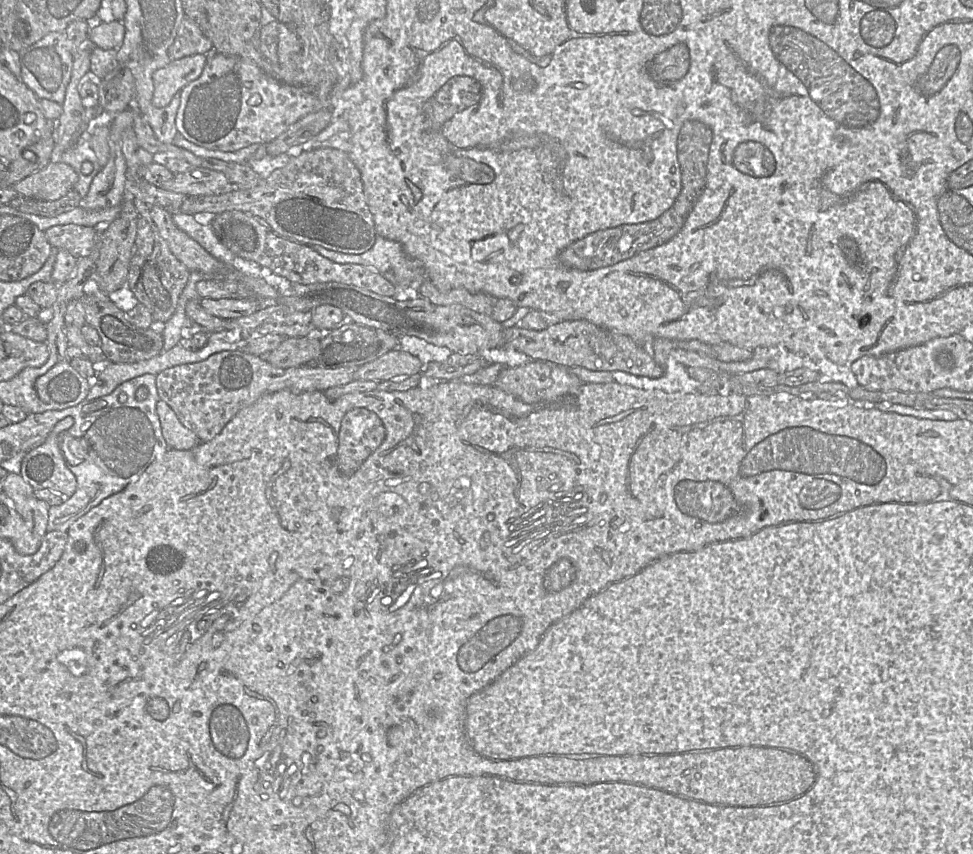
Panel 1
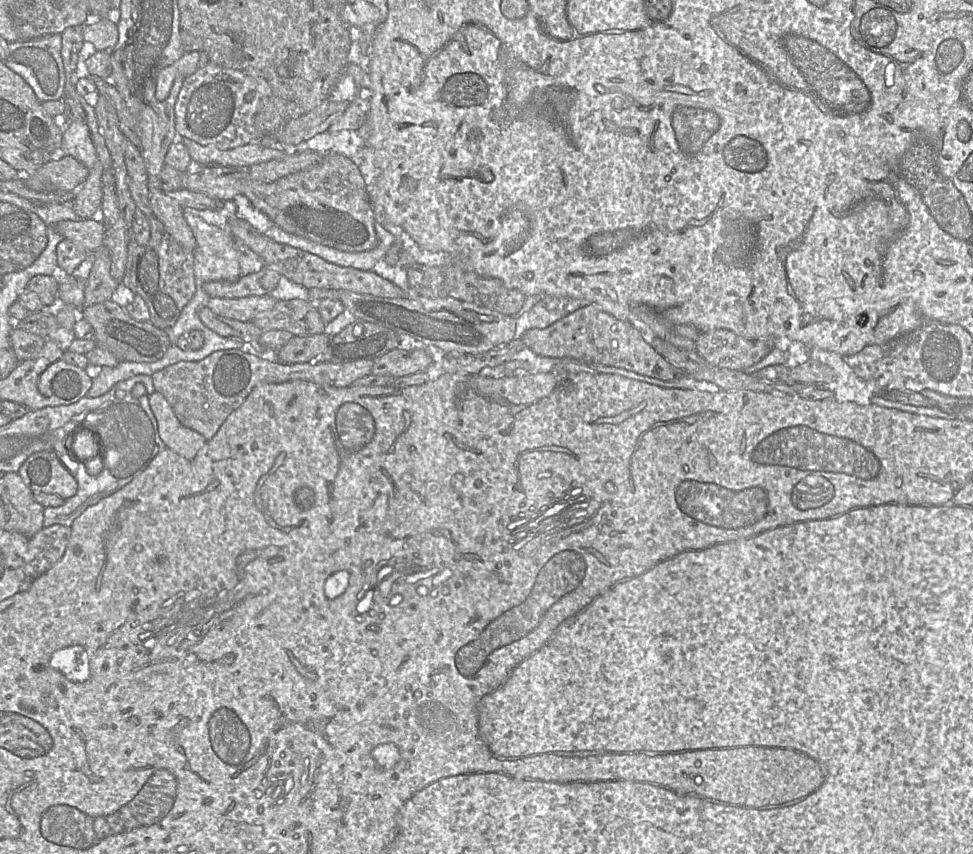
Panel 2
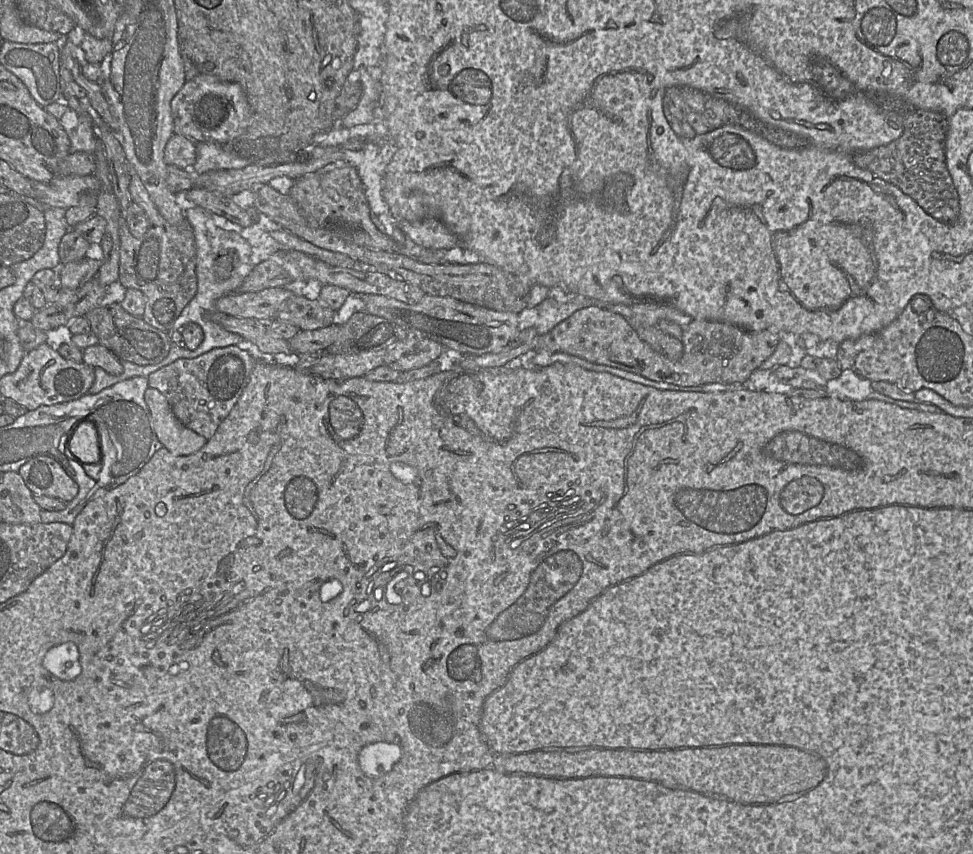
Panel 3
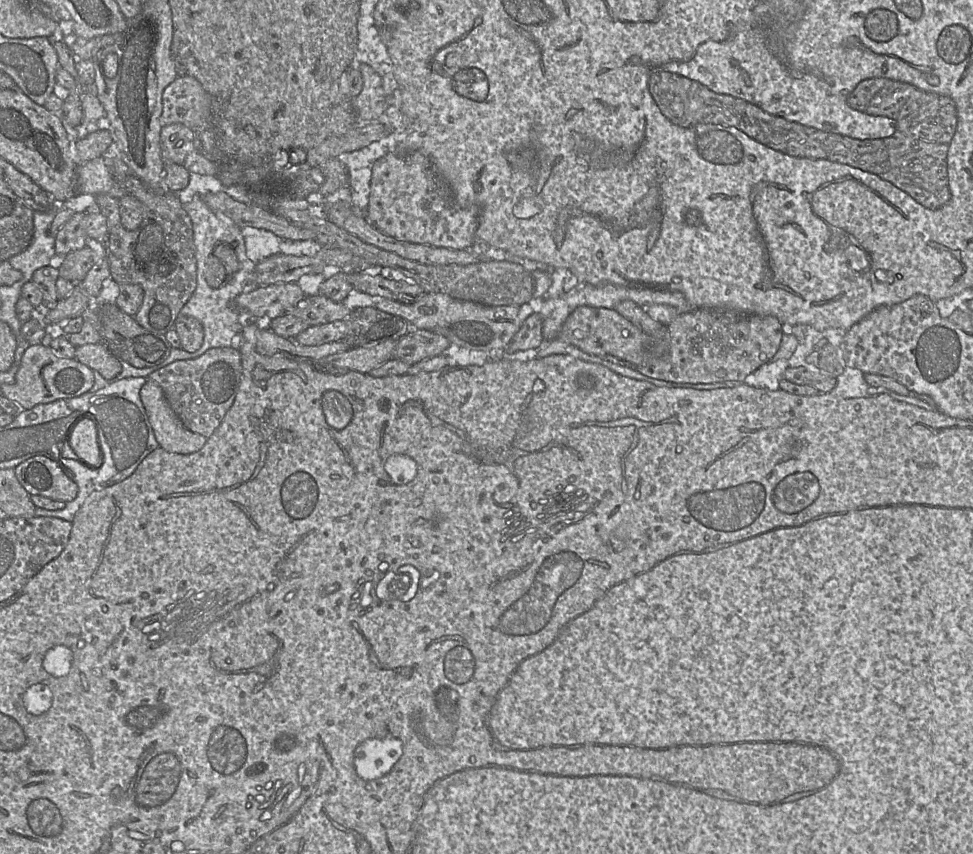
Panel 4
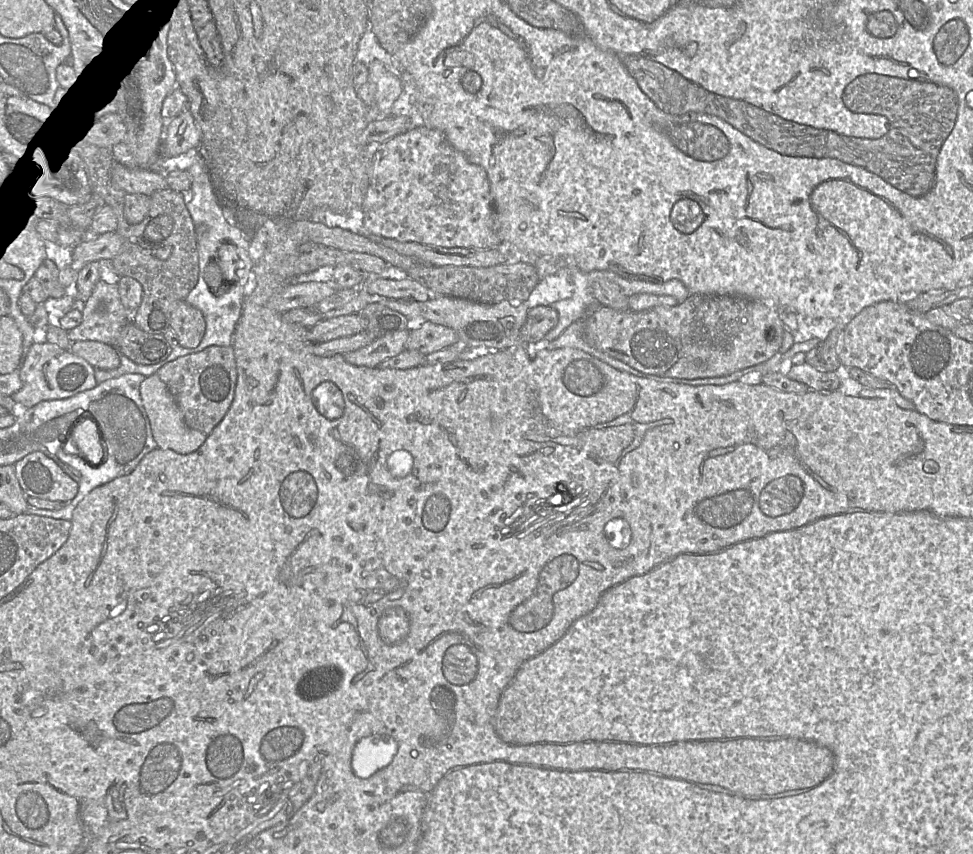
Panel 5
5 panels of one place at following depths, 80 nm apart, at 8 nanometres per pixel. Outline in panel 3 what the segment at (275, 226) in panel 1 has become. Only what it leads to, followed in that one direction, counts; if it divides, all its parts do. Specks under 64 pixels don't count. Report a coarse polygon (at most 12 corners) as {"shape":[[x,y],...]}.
{"shape":[[336,164],[286,192],[306,223],[349,244],[446,264],[448,249],[377,229],[357,170]]}

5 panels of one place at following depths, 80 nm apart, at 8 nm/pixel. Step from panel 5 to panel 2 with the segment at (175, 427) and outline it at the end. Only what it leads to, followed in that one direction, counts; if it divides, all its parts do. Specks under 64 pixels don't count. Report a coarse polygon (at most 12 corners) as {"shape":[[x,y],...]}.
{"shape":[[161,393],[149,405],[167,448],[193,459],[206,439],[180,423]]}

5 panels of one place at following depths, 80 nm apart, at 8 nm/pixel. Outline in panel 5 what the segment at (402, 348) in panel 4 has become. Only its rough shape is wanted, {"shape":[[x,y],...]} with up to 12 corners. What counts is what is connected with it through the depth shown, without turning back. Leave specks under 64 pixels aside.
{"shape":[[426,321],[405,350],[427,356],[458,341],[453,329]]}

